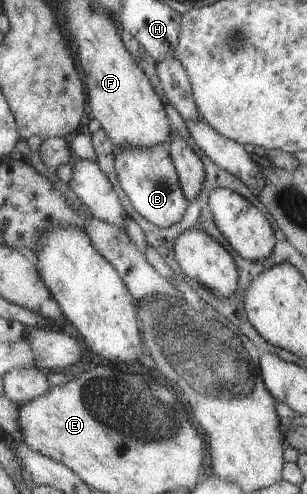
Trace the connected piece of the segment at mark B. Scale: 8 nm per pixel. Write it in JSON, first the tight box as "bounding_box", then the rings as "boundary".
{"bounding_box":[112,144,188,228],"boundary":[[[113,144],[112,154],[119,184],[140,216],[160,228],[168,228],[171,224],[182,220],[182,215],[188,208],[188,201],[184,198],[165,145],[156,144],[152,148],[126,148],[126,146]]]}

